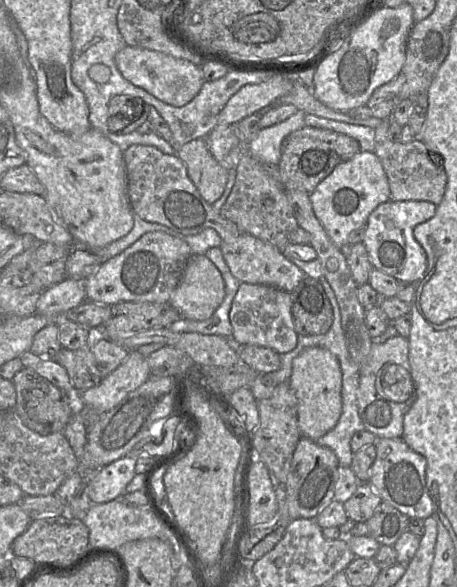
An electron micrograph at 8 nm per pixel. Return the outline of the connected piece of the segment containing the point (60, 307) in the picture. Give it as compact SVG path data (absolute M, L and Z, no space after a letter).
M66 277L42 292L37 302L36 313L57 317L86 300L85 279Z

